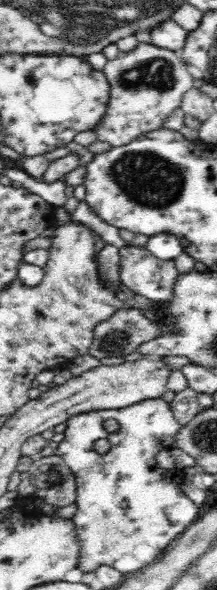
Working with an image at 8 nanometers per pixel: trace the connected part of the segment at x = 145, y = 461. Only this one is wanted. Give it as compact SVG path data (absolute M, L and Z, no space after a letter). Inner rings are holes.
M158 398L119 409L94 410L72 416L65 425L65 440L59 444L56 452L73 472L75 479L76 513L71 521L75 538L80 544L76 567L82 572L96 571L103 566L110 566L120 572L134 572L150 565L200 514L200 506L188 498L178 482L172 482L176 472L166 472L156 459L160 450L175 445L176 434L181 428L169 403ZM107 423L112 424L112 428L107 429ZM99 439L110 441L110 450L106 454L99 454L93 447Z

